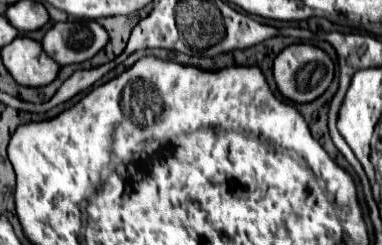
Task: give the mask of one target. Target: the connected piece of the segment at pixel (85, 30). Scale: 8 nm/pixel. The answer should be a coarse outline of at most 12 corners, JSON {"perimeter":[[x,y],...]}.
{"perimeter":[[93,20],[53,24],[41,46],[59,66],[93,58],[107,32]]}

